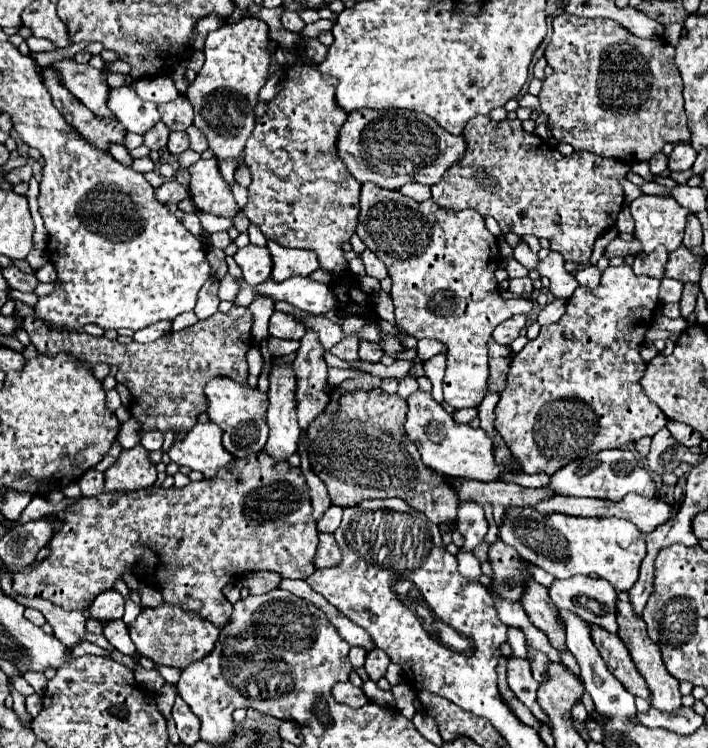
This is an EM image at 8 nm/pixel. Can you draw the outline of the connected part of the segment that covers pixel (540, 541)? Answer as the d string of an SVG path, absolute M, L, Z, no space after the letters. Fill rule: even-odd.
M508 508L500 526L500 538L504 544L516 548L516 552L550 572L554 578L572 576L598 576L608 580L618 592L630 590L640 574L640 564L646 554L646 542L630 522L618 518L576 518L550 514L544 518L536 510Z

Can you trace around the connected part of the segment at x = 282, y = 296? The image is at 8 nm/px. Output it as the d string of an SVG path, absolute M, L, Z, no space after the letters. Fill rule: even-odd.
M302 276L288 278L284 282L267 280L256 287L245 283L240 288L234 304L248 307L256 296L265 296L273 301L286 300L292 306L310 314L326 314L336 306L336 298L332 298L330 286Z

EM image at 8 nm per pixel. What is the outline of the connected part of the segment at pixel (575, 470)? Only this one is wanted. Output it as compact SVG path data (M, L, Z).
M604 450L600 454L590 454L588 458L582 458L580 462L570 462L564 466L564 470L558 470L548 488L556 492L558 496L590 496L590 498L604 498L604 500L614 500L620 502L626 494L634 492L644 498L654 498L656 496L656 486L652 476L648 474L646 468L638 464L638 458L630 450Z

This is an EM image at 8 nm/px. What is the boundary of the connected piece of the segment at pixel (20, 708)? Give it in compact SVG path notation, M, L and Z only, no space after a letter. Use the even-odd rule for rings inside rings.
M11 689L11 695L12 698L14 698L14 712L18 714L18 718L20 718L20 720L22 720L24 724L28 724L28 726L30 726L34 718L32 718L32 716L30 716L30 714L26 712L26 704L24 704L24 696L22 696L22 694L18 694L18 692L16 692L16 690L14 689Z

